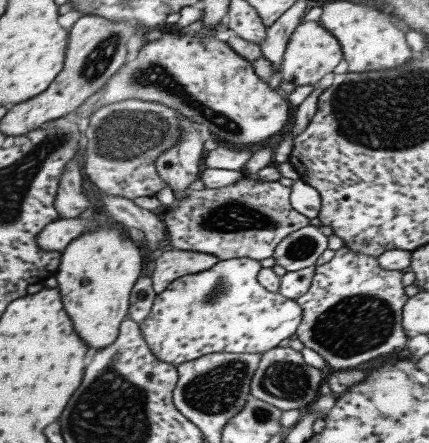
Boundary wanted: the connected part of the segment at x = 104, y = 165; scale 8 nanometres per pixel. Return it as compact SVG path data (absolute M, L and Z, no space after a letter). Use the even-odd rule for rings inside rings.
M127 99L95 109L88 119L83 170L100 191L132 199L151 197L161 190L163 182L157 176L155 159L181 137L173 109L156 102Z

